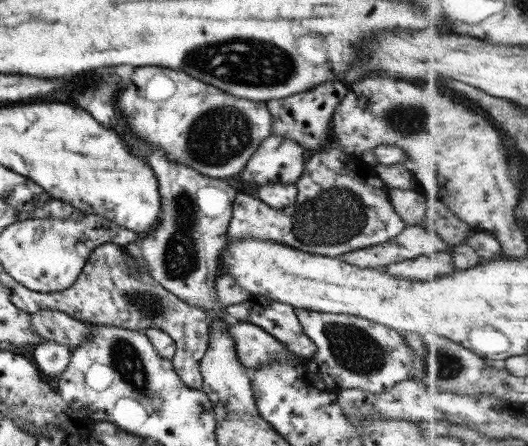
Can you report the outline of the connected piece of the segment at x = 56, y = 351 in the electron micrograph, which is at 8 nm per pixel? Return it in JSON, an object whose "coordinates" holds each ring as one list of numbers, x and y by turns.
{"coordinates":[[43,341,35,345,31,352,31,360,44,379,52,381,58,374,66,369,70,350,62,344,53,341]]}

